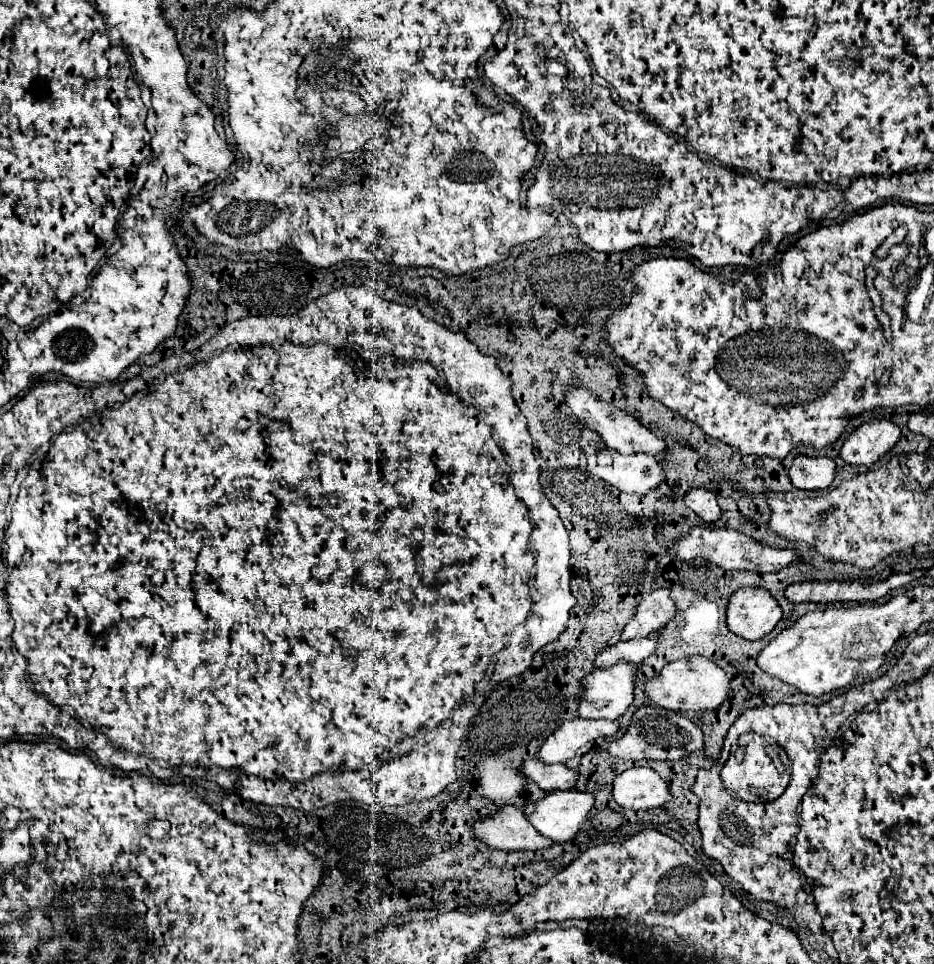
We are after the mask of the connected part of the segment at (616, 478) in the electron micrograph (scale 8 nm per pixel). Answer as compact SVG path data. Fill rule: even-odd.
M609 448L589 458L587 470L627 494L647 494L667 480L661 464L653 456L619 456L619 452L611 452Z

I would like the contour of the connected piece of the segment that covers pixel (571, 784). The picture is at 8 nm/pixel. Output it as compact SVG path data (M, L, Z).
M527 760L521 770L529 780L537 782L543 792L573 790L579 778L579 772L567 768L565 764L545 764L541 760Z

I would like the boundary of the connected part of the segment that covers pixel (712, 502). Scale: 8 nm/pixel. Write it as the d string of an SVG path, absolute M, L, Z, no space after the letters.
M693 488L685 496L685 504L707 524L713 524L721 518L721 508L717 504L717 496L703 488Z

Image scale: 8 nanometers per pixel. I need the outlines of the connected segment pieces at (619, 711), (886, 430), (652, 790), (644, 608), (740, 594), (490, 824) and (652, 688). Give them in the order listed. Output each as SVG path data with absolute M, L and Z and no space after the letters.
M621 662L609 668L595 668L587 680L583 680L583 692L579 702L581 718L607 718L617 720L633 702L637 664Z
M867 420L845 440L839 456L851 466L871 466L889 452L901 436L901 428L889 420Z
M635 766L613 782L613 798L621 808L651 810L671 800L669 784L651 768Z
M669 588L653 590L651 594L643 596L635 616L627 622L621 640L631 640L647 636L651 632L659 632L673 616L675 616L675 602L669 596Z
M741 588L733 592L727 608L727 626L745 640L761 640L781 620L781 608L763 588Z
M515 806L501 808L495 816L479 820L473 824L477 840L483 844L513 852L513 850L543 850L553 844L553 840L541 836L535 826L525 818L523 810Z
M689 656L679 662L667 664L663 672L647 682L647 702L653 706L661 706L675 712L699 712L699 710L717 710L731 694L729 676L725 670L721 670L715 662L701 658L701 656Z

